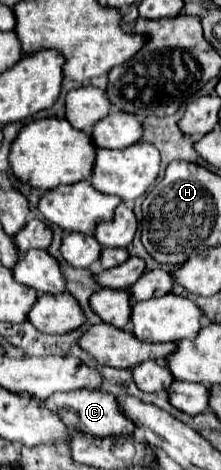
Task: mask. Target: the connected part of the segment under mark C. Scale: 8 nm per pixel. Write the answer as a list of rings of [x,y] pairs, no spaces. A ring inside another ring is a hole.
[[[80,389],[80,391],[70,391],[70,393],[56,393],[56,395],[50,395],[48,399],[44,399],[42,403],[48,411],[58,415],[66,427],[72,427],[72,431],[92,433],[98,437],[130,435],[134,431],[134,425],[128,423],[128,419],[124,419],[122,411],[118,411],[116,397],[112,393],[106,393],[106,391]]]

